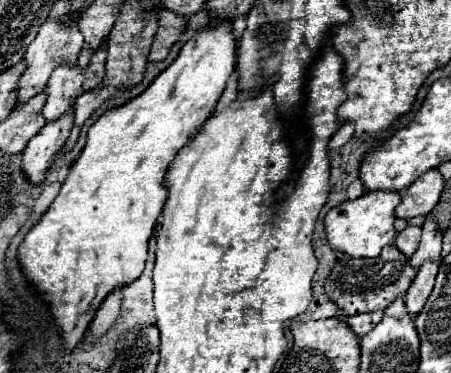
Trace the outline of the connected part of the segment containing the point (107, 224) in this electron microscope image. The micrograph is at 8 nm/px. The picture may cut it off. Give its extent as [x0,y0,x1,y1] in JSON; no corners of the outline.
[18,20,238,352]

